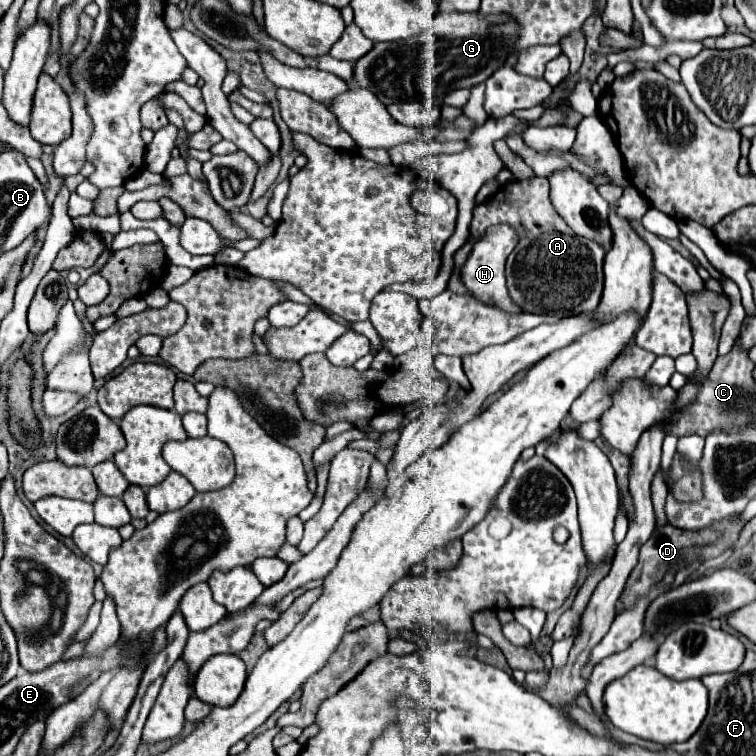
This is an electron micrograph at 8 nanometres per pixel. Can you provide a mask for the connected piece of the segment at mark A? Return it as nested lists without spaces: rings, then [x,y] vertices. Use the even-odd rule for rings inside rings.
[[[533,176],[531,180],[511,180],[503,184],[487,202],[475,206],[469,228],[471,240],[457,250],[455,266],[463,266],[475,238],[479,240],[485,228],[495,224],[509,224],[519,234],[519,244],[507,258],[507,288],[515,304],[519,304],[525,312],[549,314],[557,318],[597,308],[603,292],[605,248],[577,236],[555,212],[549,198],[547,178]]]

